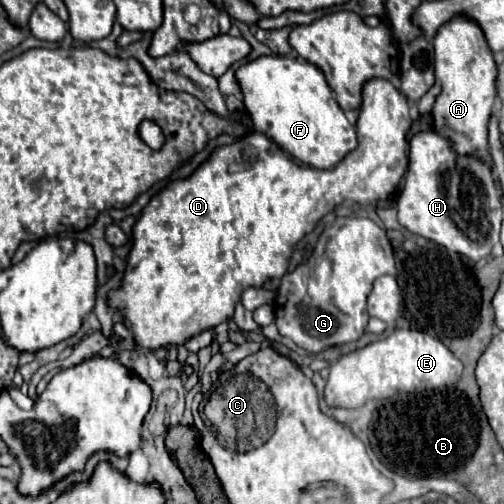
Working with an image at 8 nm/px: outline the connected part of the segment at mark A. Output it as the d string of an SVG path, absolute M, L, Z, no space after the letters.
M457 14L437 30L433 46L435 46L435 78L443 88L431 110L435 122L433 128L453 140L455 152L469 152L491 162L487 150L487 122L497 96L495 90L497 68L493 52L487 46L485 34L473 18Z

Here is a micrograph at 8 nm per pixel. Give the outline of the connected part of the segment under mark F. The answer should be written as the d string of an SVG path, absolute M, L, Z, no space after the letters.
M279 54L259 56L235 70L235 78L243 92L243 104L257 132L269 136L299 162L313 168L333 168L355 146L355 128L339 108L325 74L303 58L287 58Z

